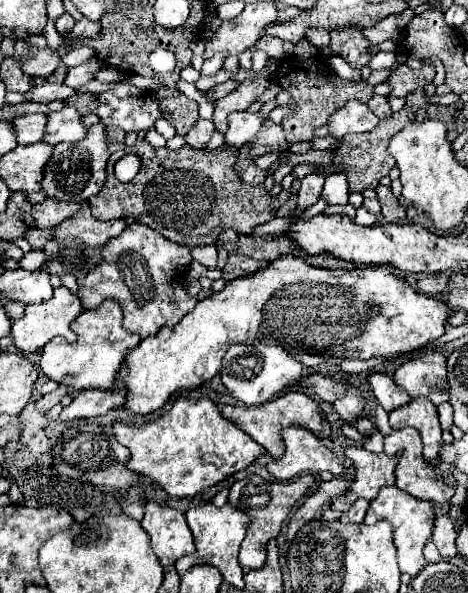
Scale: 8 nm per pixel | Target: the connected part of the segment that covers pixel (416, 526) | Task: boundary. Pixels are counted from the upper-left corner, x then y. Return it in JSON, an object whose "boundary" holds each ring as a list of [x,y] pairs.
{"boundary":[[[388,486],[388,488],[380,488],[380,494],[370,502],[370,508],[366,512],[364,524],[374,524],[378,520],[388,520],[392,524],[394,530],[394,544],[398,550],[398,566],[400,572],[406,572],[410,576],[416,576],[424,566],[424,556],[422,556],[422,548],[426,544],[426,540],[430,538],[432,526],[434,526],[434,504],[426,502],[426,500],[418,500],[406,492],[402,492],[396,486]]]}

